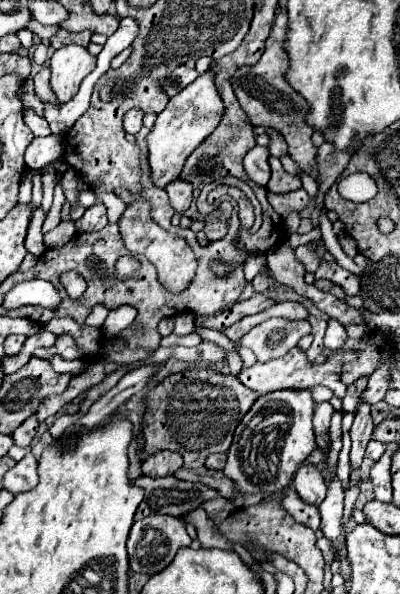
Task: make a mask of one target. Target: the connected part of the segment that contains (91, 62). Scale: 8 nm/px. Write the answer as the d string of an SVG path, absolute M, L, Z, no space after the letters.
M64 45L54 51L50 59L50 87L60 103L70 101L82 83L82 79L96 67L96 57L80 45Z

